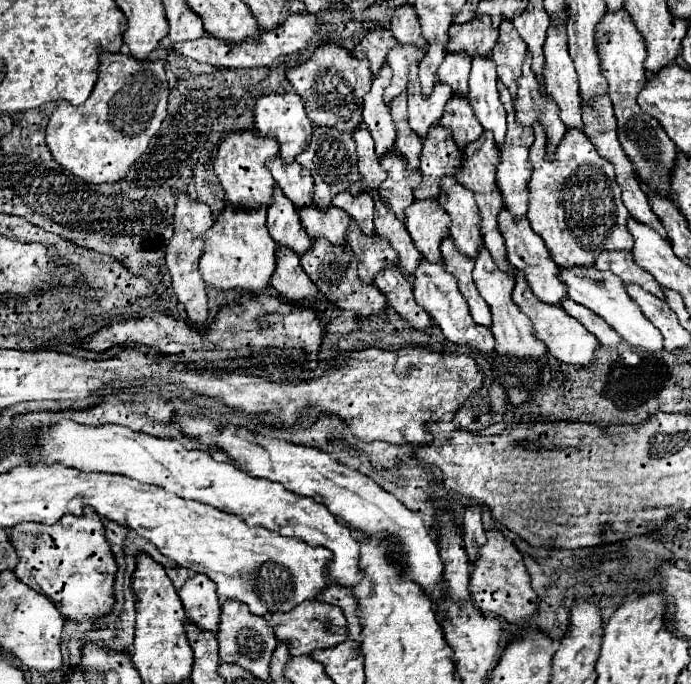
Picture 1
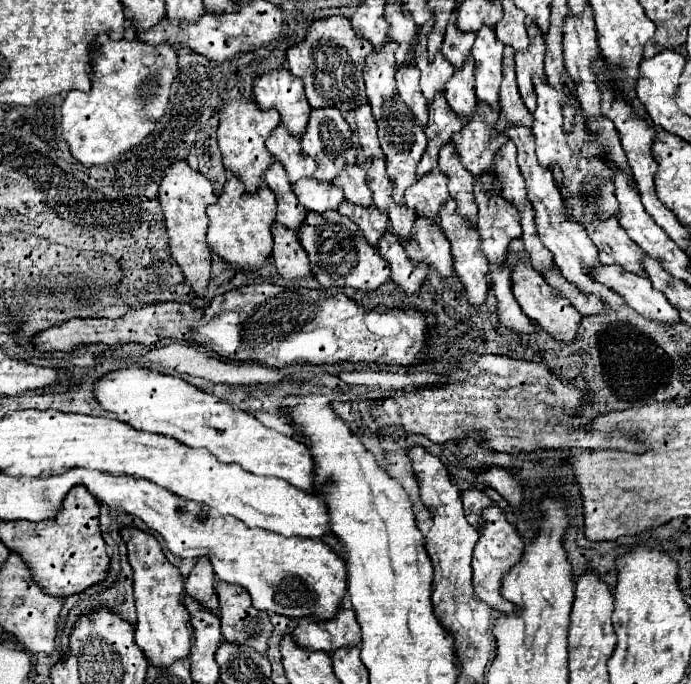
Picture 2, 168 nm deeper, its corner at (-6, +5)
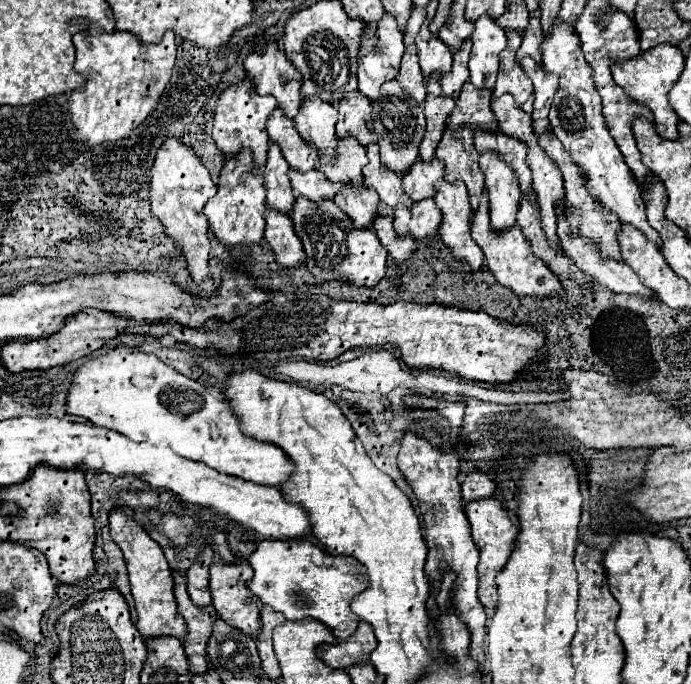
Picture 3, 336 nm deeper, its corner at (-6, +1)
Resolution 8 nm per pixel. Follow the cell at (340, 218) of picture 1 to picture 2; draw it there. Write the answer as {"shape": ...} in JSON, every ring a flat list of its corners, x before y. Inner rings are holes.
{"shape":[[303,178,303,182,295,182,293,192,305,210,317,214,337,210,345,200,343,192,337,186,327,186,325,182,319,182,315,178]]}

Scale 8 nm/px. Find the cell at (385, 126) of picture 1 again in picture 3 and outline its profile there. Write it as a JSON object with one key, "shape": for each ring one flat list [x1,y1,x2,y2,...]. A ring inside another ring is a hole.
{"shape":[[385,12,379,24,365,24,363,26,363,36,359,44,359,54,357,54,357,80,359,80,359,92,363,92,367,98,375,100,379,98,379,88,381,84,393,80,399,72,399,62,403,56,403,32,399,30,395,18]]}

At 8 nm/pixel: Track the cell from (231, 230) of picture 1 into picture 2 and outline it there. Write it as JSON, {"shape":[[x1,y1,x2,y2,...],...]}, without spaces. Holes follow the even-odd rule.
{"shape":[[233,176,223,186,223,194,219,202,207,208,209,228,207,228,207,244,213,254,217,254,223,262,227,262,233,270,259,270,271,258,273,250,273,234,271,226,277,216,275,194,263,184,255,194,247,194,245,186]]}

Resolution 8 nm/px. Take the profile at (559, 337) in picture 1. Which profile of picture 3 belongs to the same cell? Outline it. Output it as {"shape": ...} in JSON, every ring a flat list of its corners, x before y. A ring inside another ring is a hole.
{"shape":[[483,190,481,200,479,200,479,208,473,212,473,220,471,220,471,234,473,240,481,246,487,266,493,272,493,276,497,278,499,284,511,288,517,296,547,296,547,294,559,294,559,280,555,274,551,274,551,270,547,270,545,262,535,258,531,252,531,244,527,242,527,238,523,236,521,228,515,224,511,230,503,230,503,232,495,232,489,224,489,198,487,198,487,190]]}

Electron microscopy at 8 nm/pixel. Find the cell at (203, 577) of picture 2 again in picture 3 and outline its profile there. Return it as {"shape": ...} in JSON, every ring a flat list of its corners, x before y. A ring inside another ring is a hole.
{"shape":[[205,546,201,554,197,556,195,564,187,570,187,590,191,600,197,606,209,606,211,604,211,592,209,592,209,566,215,558,215,552,211,546]]}

